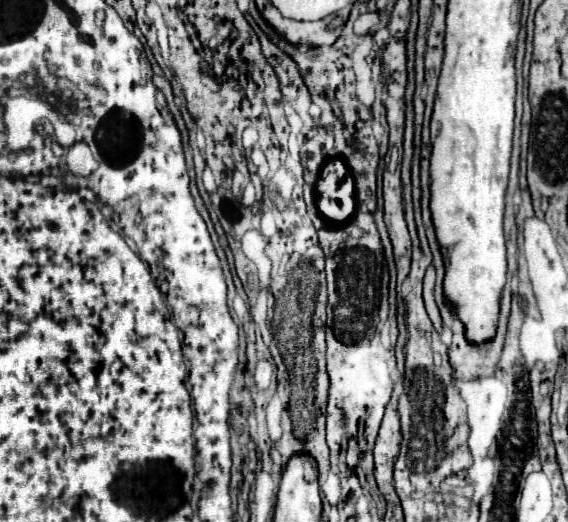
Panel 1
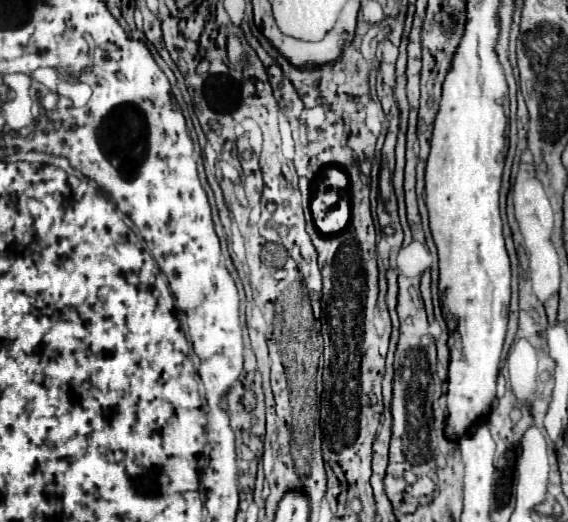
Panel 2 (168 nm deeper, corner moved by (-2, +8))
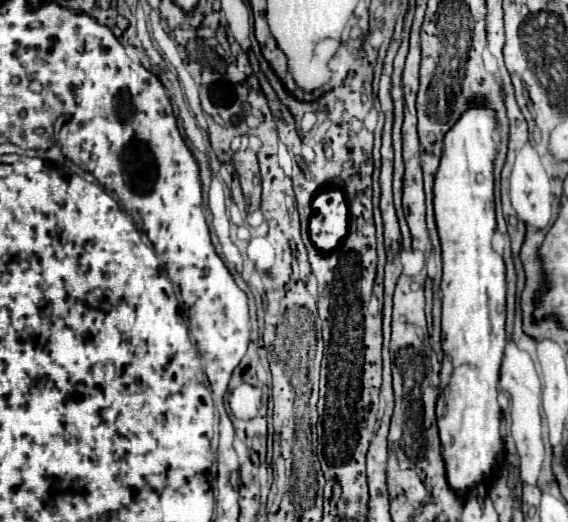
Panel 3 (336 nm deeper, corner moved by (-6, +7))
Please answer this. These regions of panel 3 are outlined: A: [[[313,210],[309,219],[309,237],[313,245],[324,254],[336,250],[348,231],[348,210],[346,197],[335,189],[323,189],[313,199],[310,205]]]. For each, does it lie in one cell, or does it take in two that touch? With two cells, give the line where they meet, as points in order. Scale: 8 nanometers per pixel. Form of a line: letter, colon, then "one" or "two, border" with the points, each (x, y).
A: one

